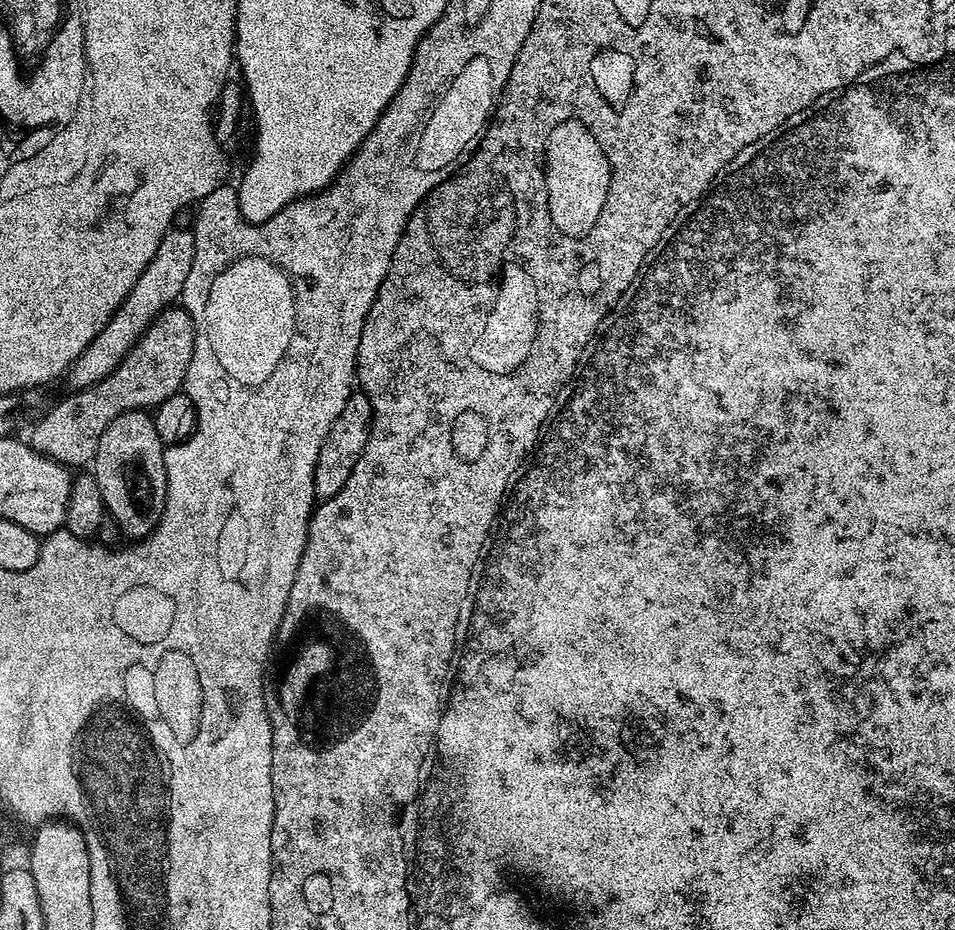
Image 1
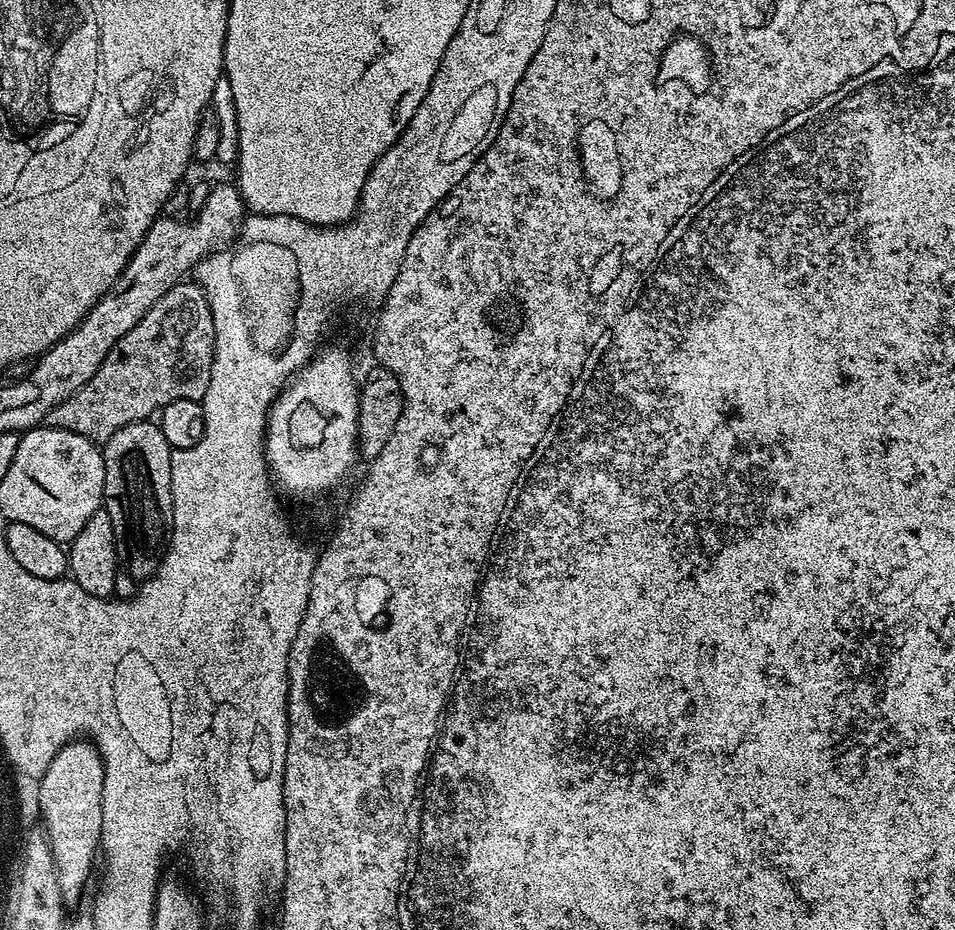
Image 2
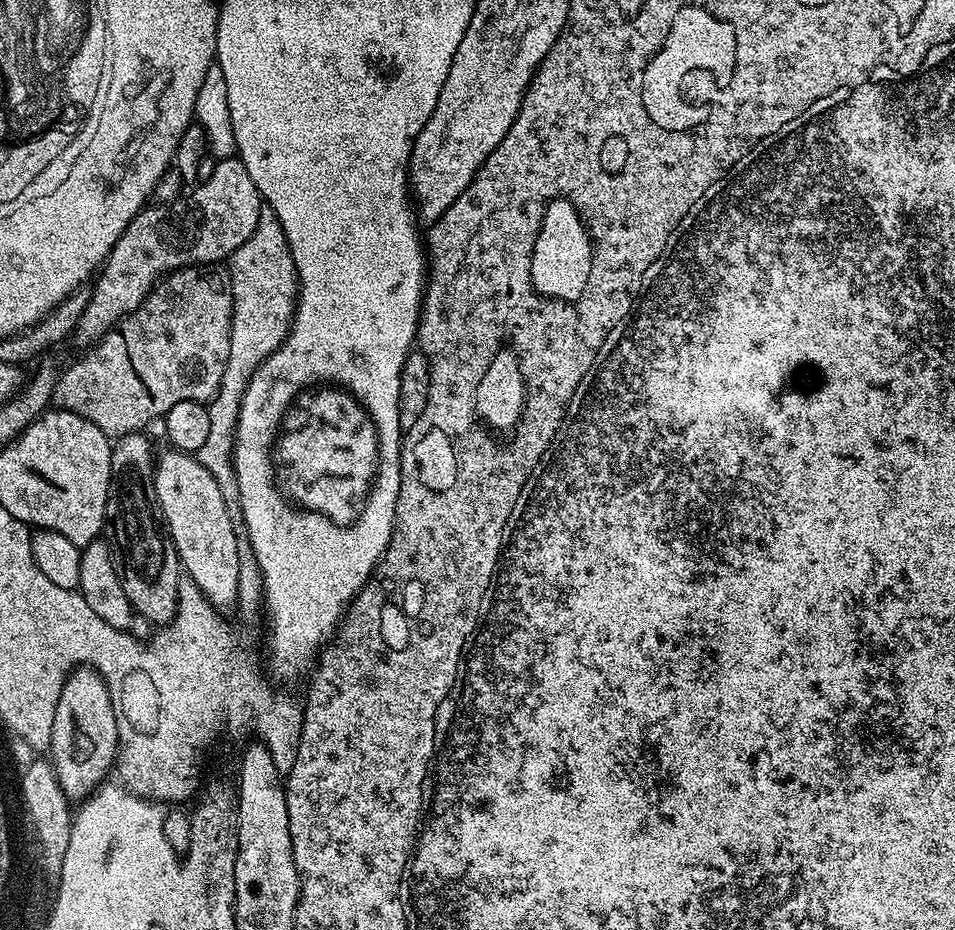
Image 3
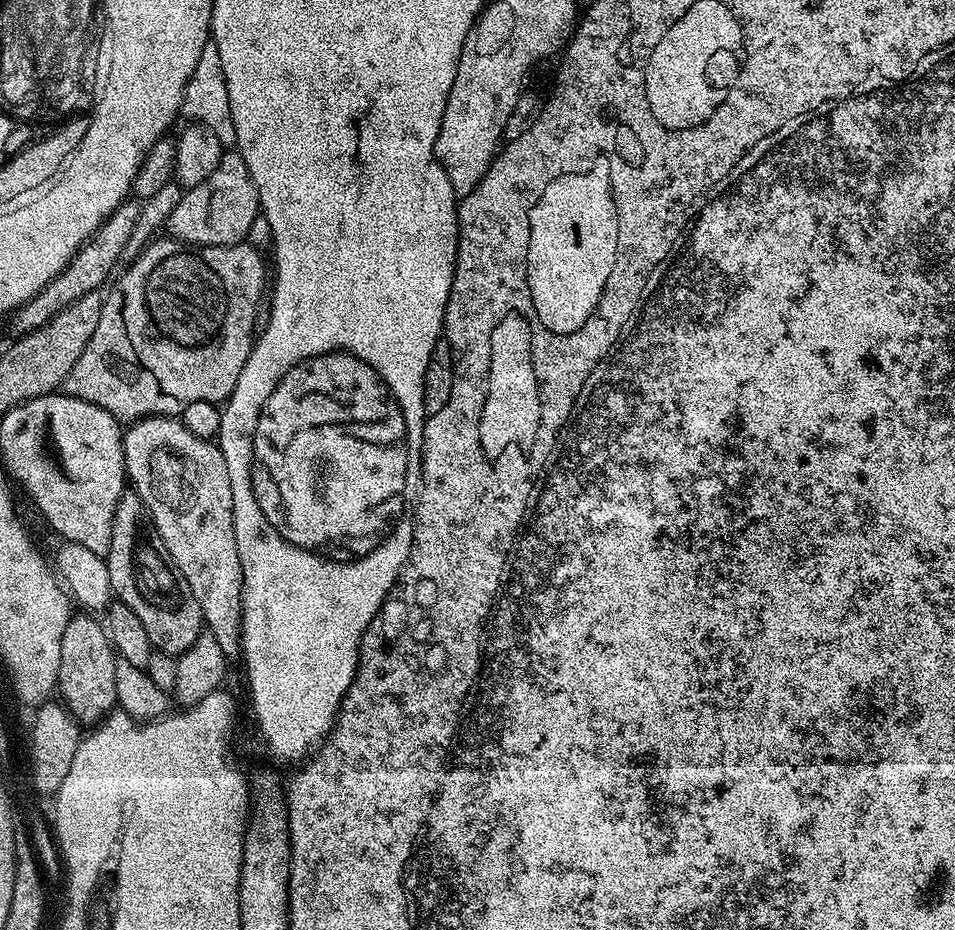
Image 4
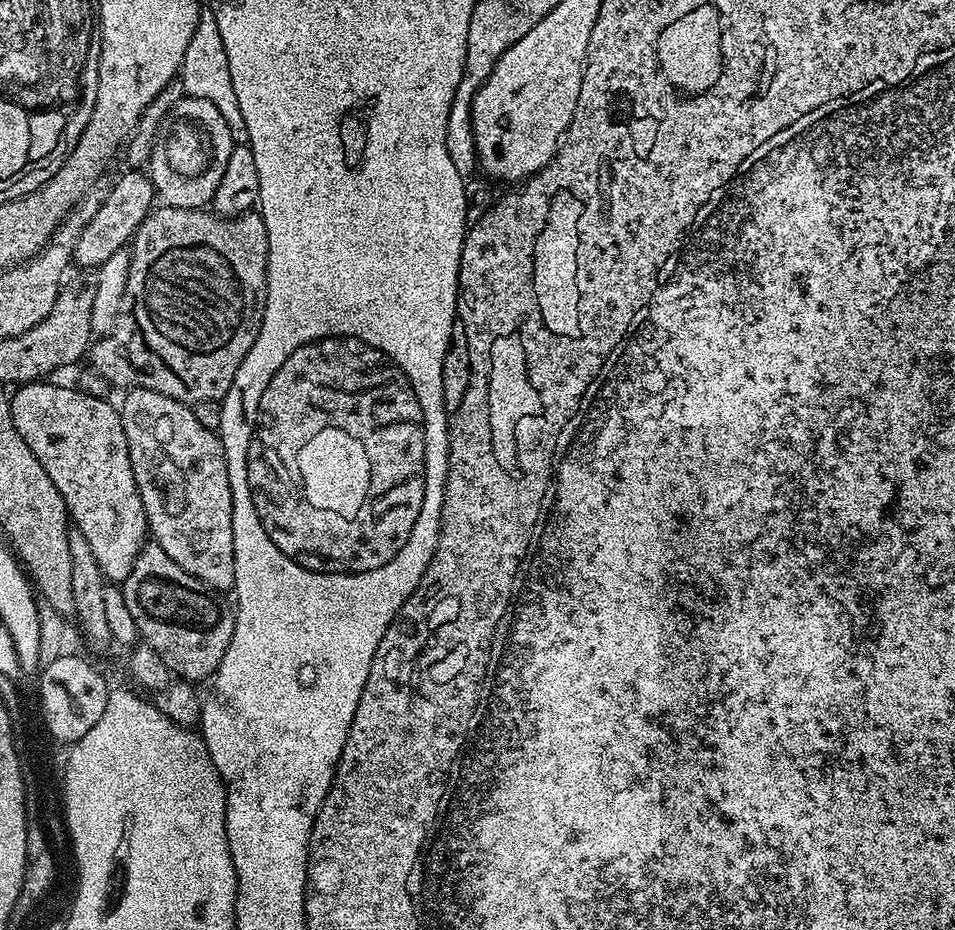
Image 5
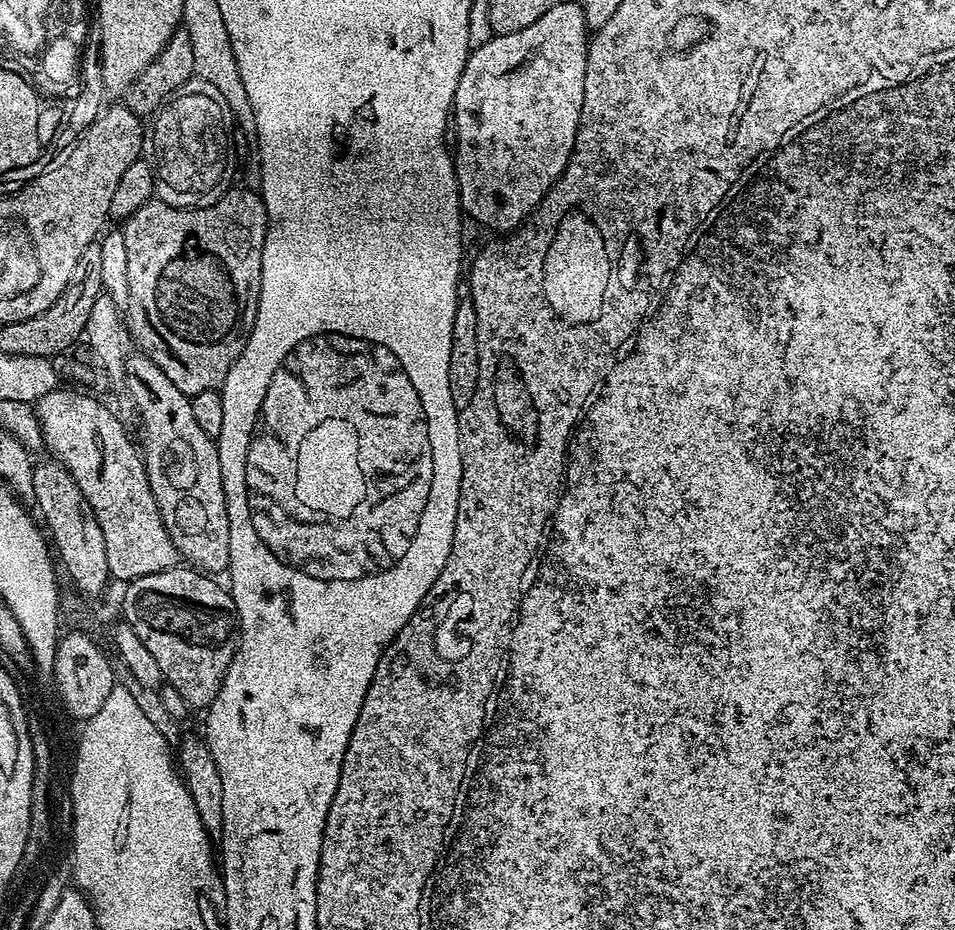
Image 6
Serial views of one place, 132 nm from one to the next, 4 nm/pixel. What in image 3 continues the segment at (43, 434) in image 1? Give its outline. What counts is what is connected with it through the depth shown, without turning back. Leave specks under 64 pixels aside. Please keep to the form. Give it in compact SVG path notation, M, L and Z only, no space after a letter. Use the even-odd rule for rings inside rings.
M200 266L167 273L131 314L91 345L81 360L57 375L51 407L78 414L109 438L119 438L147 429L151 420L159 421L177 402L211 401L220 389L226 358L230 358L232 290L229 281L220 276Z

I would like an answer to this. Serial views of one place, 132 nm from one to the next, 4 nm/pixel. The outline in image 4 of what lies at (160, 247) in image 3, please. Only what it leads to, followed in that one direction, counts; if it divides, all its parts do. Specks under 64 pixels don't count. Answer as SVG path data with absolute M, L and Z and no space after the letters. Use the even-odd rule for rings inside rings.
M236 150L225 151L218 170L214 170L206 182L187 189L183 195L168 216L168 228L175 239L185 244L226 246L247 241L254 218L261 215L258 190L250 178L250 170L246 170L246 162Z

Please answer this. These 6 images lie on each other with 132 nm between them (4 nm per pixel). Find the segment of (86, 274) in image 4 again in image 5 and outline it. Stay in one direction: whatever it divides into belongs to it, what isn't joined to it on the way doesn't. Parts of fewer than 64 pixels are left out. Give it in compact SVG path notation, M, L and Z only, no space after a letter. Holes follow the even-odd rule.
M124 170L124 173L113 182L108 197L97 203L94 218L90 218L82 234L78 234L78 242L72 251L75 267L78 266L77 269L80 270L96 270L99 269L99 264L106 263L123 248L125 251L126 245L136 234L136 227L148 217L156 199L156 188L152 185L151 176L140 170Z

